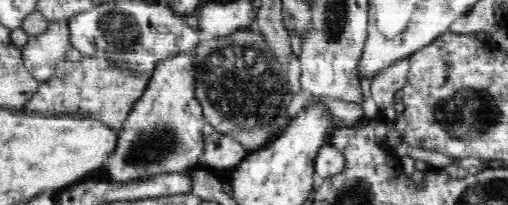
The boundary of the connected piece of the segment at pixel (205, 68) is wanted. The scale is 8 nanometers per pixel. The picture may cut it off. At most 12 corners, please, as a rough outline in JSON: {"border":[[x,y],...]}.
{"border":[[259,32],[189,53],[204,124],[265,146],[292,97]]}

